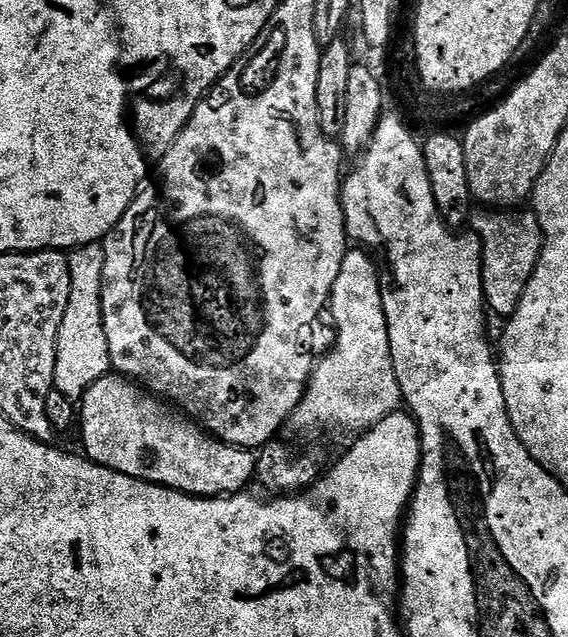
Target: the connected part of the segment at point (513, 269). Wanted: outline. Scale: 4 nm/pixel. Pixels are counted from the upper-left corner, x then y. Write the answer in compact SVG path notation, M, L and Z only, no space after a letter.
M531 210L479 211L472 215L469 224L483 243L483 299L490 311L492 308L502 318L510 318L521 302L521 294L525 294L525 286L529 286L529 278L533 278L533 270L543 252L543 231Z

